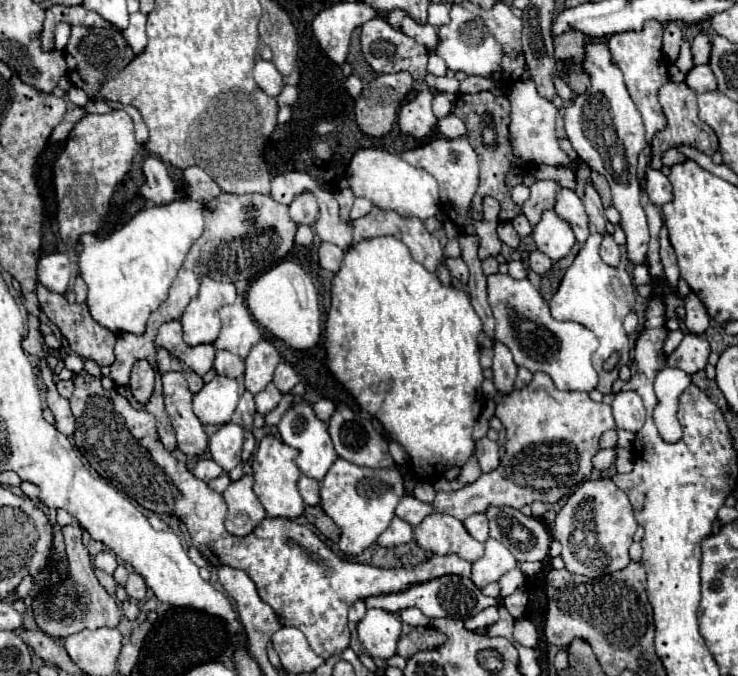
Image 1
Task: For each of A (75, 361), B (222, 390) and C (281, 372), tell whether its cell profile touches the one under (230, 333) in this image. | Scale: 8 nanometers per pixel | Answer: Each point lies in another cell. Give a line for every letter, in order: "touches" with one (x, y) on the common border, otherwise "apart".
A: apart
B: apart
C: apart

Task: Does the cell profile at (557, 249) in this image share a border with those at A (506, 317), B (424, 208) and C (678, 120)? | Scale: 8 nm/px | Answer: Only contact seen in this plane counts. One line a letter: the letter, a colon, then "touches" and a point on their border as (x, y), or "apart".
A: apart
B: apart
C: apart

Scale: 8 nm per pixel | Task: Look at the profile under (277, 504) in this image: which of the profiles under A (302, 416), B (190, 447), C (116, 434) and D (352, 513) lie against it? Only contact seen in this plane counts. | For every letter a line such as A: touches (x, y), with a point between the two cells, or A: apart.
A: touches (295, 460)
B: apart
C: touches (282, 517)
D: apart

